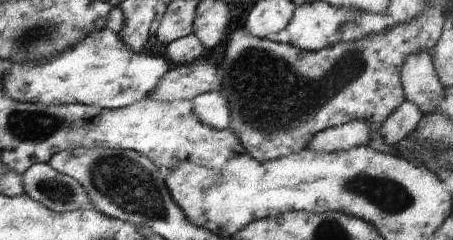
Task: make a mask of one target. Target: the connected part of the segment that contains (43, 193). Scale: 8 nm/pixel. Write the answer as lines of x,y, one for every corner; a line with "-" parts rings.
49,163
30,166
21,176
23,194
49,210
64,213
91,206
83,186
69,175
53,170

